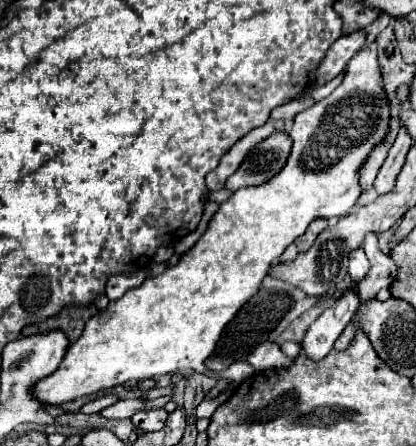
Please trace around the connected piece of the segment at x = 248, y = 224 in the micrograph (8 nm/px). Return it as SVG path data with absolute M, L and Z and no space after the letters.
M373 43L351 57L341 85L329 97L313 103L295 117L289 131L293 147L285 167L269 181L255 187L241 187L225 203L221 203L203 237L191 251L181 255L175 267L165 269L157 277L145 279L137 289L131 289L119 301L111 301L105 311L93 315L85 323L81 337L69 345L59 369L35 385L37 399L49 405L59 405L77 397L113 389L125 381L151 379L191 369L205 373L205 359L213 355L225 325L253 295L257 295L261 281L281 253L307 231L311 221L343 217L357 205L359 195L363 193L359 185L359 171L373 149L385 141L389 121L391 111L383 87L383 69Z

